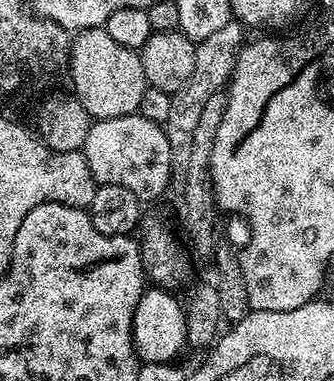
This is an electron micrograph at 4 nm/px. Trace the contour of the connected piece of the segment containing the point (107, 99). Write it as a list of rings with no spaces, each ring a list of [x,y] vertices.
[[[104,27],[81,30],[71,40],[68,70],[74,84],[72,93],[90,118],[103,121],[137,113],[140,99],[144,99],[144,91],[148,88],[138,55],[137,49],[120,47]]]

